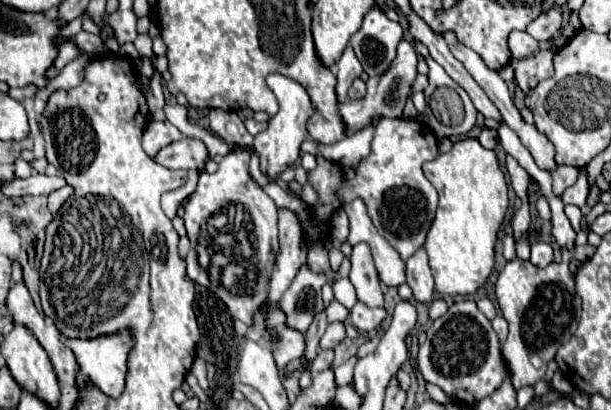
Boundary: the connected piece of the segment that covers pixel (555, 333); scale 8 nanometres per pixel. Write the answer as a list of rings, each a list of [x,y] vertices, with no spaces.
[[[516,257],[516,259],[508,261],[506,267],[502,269],[502,273],[498,275],[496,299],[498,299],[498,305],[502,309],[504,319],[510,325],[508,339],[502,345],[502,355],[504,355],[508,369],[512,371],[512,383],[516,389],[520,389],[524,385],[534,385],[536,381],[540,381],[544,377],[546,367],[554,359],[558,347],[562,347],[576,333],[576,327],[580,323],[582,301],[580,301],[576,287],[574,287],[574,273],[568,269],[566,261],[564,263],[550,263],[548,267],[540,269],[540,267],[534,267],[530,261],[522,261]]]

